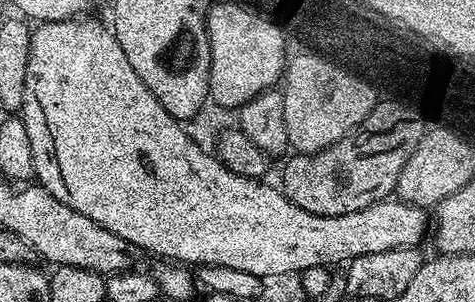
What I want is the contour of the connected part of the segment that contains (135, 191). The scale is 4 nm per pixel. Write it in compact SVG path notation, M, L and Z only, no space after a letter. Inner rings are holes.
M90 17L64 19L54 23L41 23L32 28L33 36L29 42L29 60L27 61L27 89L25 100L19 112L20 118L27 125L27 137L31 141L31 157L35 157L35 179L40 186L47 188L63 205L75 209L75 213L83 213L83 217L91 217L103 229L111 229L115 237L123 237L123 241L130 248L150 251L153 255L161 255L162 260L176 261L181 265L219 265L227 269L243 269L243 273L255 273L262 277L268 275L289 275L300 273L312 267L332 268L333 263L348 264L355 257L363 257L367 253L387 253L387 249L403 249L417 247L424 237L425 230L430 230L431 219L427 216L426 208L413 207L397 197L380 199L377 203L367 205L367 209L359 209L355 213L343 213L335 217L307 213L307 209L299 209L286 197L285 192L273 187L269 181L239 177L239 173L231 173L220 161L216 154L204 151L187 132L184 131L182 120L176 119L163 105L159 105L157 98L139 81L139 73L131 69L131 61L127 61L127 53L123 53L123 45L113 36L112 30L101 23L96 23Z

